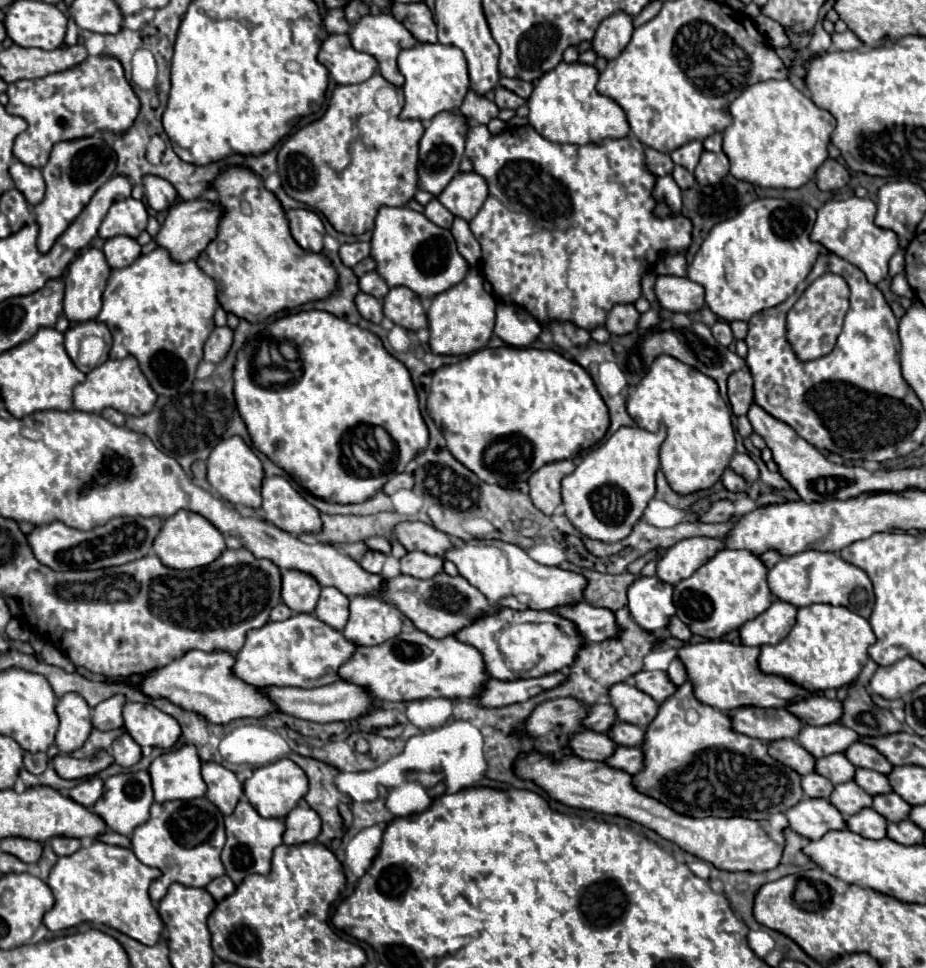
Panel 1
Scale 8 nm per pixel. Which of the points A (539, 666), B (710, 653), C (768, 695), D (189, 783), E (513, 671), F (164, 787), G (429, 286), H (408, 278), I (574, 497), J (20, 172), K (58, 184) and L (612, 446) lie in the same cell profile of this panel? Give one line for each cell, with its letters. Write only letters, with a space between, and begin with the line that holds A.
A E
B C
D F
G H
I L
J
K

